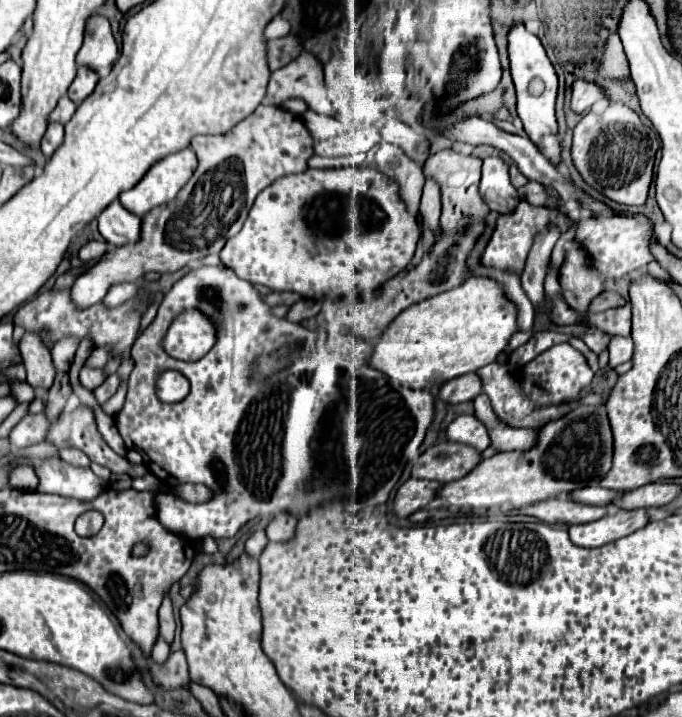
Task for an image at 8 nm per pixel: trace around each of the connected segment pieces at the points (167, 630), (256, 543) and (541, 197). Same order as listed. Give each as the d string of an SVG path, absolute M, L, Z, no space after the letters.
M164 596L164 602L160 606L160 634L166 638L166 642L172 642L174 630L176 630L176 624L172 616L172 604L170 604L170 598Z
M258 530L258 532L254 532L254 534L248 538L248 542L246 542L246 552L250 552L254 558L260 558L260 554L264 552L266 546L268 546L268 538L266 538L266 534L264 534L262 530Z
M528 182L526 186L522 186L518 190L518 194L520 194L522 200L530 202L532 206L546 206L546 202L550 198L548 192L546 192L546 188L542 184L538 184L538 182Z

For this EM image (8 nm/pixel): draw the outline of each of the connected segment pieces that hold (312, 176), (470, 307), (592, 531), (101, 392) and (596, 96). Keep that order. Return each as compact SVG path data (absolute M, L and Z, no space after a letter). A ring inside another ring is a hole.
M314 170L276 180L258 194L242 230L226 242L220 262L242 280L254 286L268 286L276 292L290 290L312 300L332 300L350 304L358 294L376 290L394 278L414 256L420 240L420 226L408 214L398 196L398 184L378 170Z
M470 278L458 288L426 298L402 310L380 334L366 362L370 368L386 374L388 378L400 382L402 386L408 386L412 390L424 390L428 388L428 384L430 388L440 386L456 376L474 372L476 368L494 362L496 356L508 346L508 340L516 330L518 330L516 328L516 308L504 298L498 284L488 278Z
M646 508L618 510L616 514L604 516L590 524L576 524L568 528L570 540L582 548L598 548L608 542L614 542L622 536L628 536L650 522Z
M112 374L110 378L106 378L106 380L104 380L104 384L100 384L100 386L94 390L94 396L96 396L98 404L108 402L108 400L114 396L116 388L118 388L118 376L116 376L116 374Z
M576 80L572 84L572 100L570 100L570 110L576 112L576 114L582 114L584 110L588 110L594 102L598 100L604 100L604 92L596 86L596 84L590 84L590 82L584 82L584 80Z

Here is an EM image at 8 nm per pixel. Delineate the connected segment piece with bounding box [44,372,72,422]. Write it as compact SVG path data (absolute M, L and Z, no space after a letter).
M58 372L52 388L48 390L48 400L46 400L46 410L44 410L44 414L46 414L46 418L50 422L54 422L54 418L62 414L62 410L66 406L66 400L70 398L70 394L72 394L72 388L68 384L68 376L62 374L62 372Z

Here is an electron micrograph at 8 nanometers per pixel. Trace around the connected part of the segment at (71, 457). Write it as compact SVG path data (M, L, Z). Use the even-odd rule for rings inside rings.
M64 448L64 450L60 450L58 454L60 454L60 458L62 458L64 462L68 462L68 464L72 464L72 466L80 466L80 468L88 468L88 466L90 466L90 458L88 458L84 452L76 450L76 448Z

